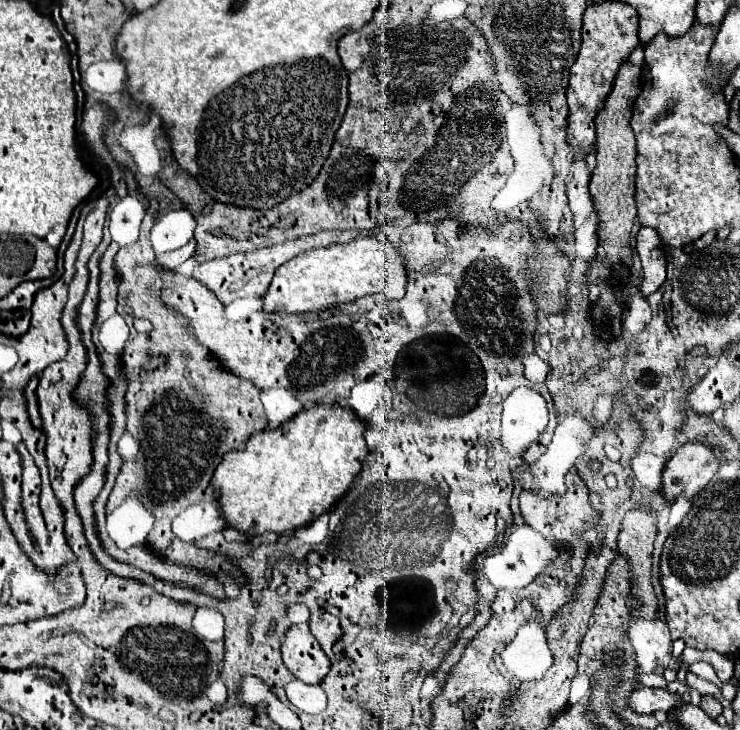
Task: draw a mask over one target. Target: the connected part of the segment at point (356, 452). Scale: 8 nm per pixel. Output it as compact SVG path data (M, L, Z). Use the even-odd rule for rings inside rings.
M316 403L302 409L296 417L288 419L276 429L262 429L250 435L246 447L226 453L218 465L218 471L214 473L214 487L228 527L246 535L252 531L252 537L258 537L264 531L276 531L282 535L290 531L290 527L298 527L298 523L306 523L306 519L326 513L350 489L354 477L362 469L368 455L364 431L366 423L352 407L340 403Z

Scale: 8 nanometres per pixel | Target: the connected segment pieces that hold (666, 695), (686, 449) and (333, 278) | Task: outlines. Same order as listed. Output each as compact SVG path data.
M640 687L630 695L630 707L636 713L654 713L654 711L664 711L668 713L672 707L676 707L682 701L682 697L672 695L668 689L650 689L650 687Z
M688 441L674 451L662 475L662 491L666 499L692 499L718 473L720 457L714 447L702 441Z
M378 233L358 237L350 243L308 249L286 261L276 271L264 295L264 309L272 313L306 313L372 293L384 293L388 299L390 295L402 299L406 293L406 281L406 261L402 251L384 233Z

